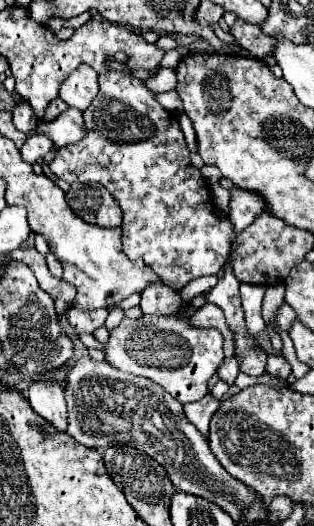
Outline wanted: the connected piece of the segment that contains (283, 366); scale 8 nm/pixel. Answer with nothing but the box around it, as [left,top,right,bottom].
[266,355,292,379]

